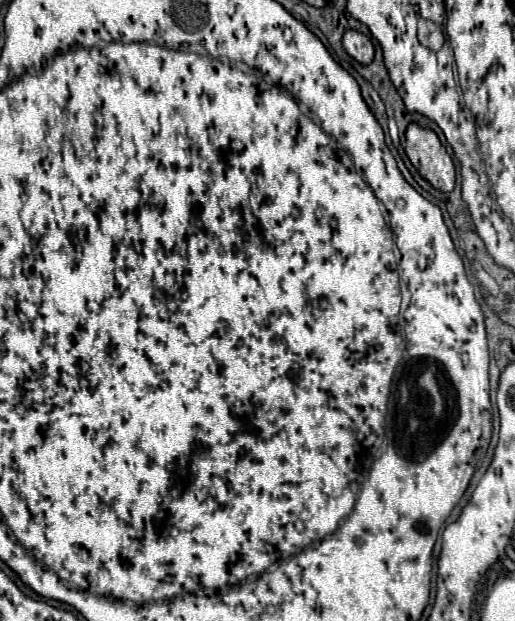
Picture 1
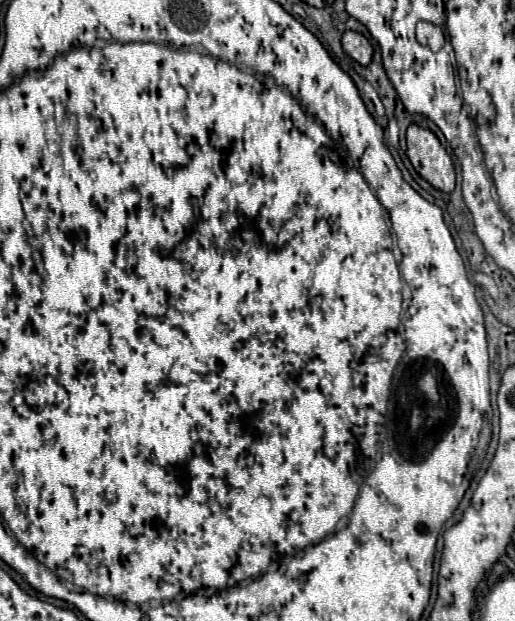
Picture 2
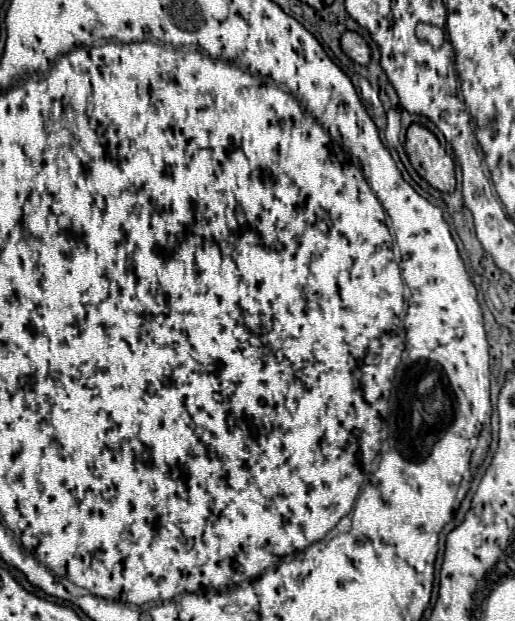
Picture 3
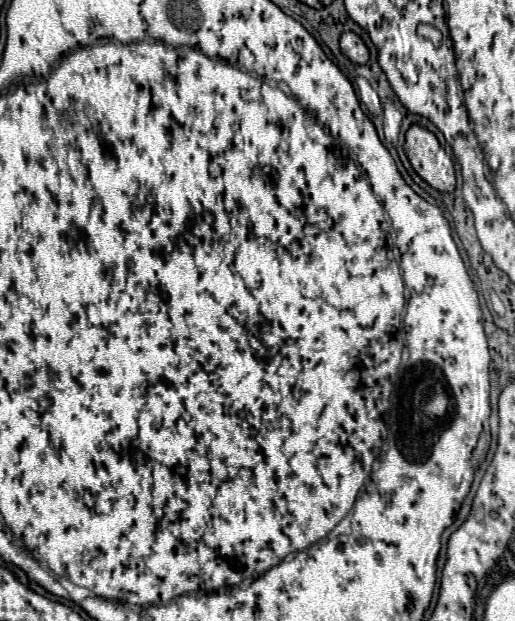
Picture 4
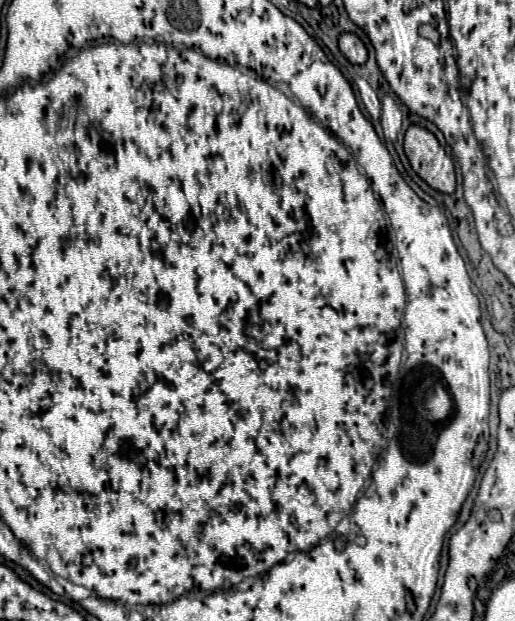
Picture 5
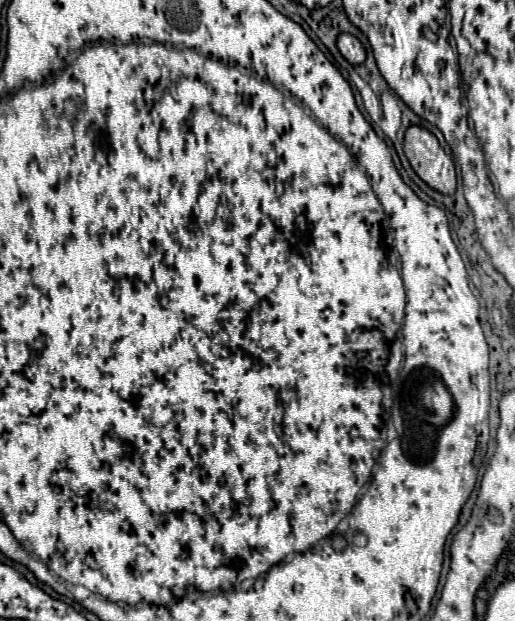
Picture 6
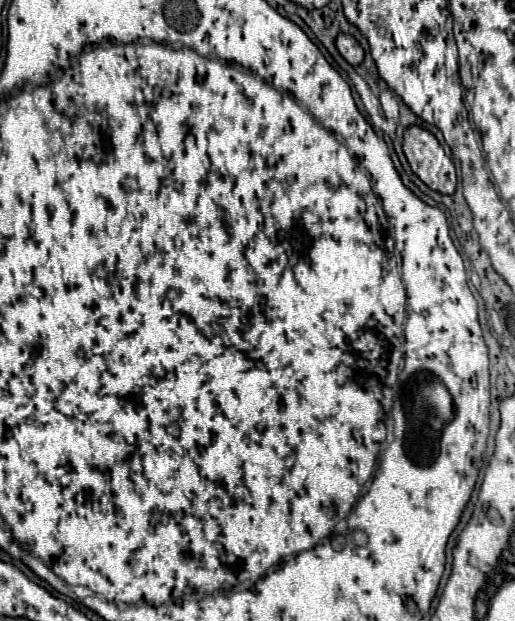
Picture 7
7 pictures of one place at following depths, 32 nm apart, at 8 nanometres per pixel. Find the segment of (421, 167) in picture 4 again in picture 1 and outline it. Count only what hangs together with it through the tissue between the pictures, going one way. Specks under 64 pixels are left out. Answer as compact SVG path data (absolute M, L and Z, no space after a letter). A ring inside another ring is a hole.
M410 124L406 130L406 156L434 188L442 192L454 190L454 162L432 130Z

